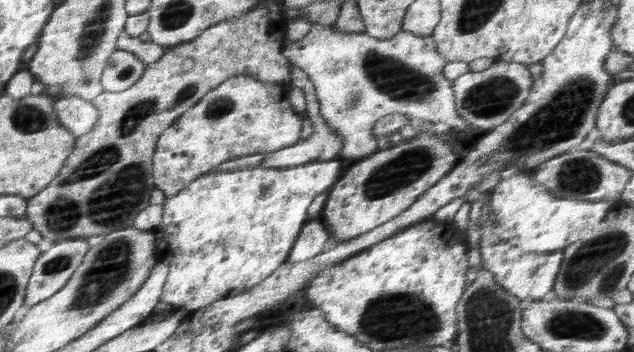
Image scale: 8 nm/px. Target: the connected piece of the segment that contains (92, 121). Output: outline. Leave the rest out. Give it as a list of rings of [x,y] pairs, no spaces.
[[[61,96],[55,109],[61,117],[61,123],[79,136],[93,132],[101,120],[101,107],[81,96]]]

